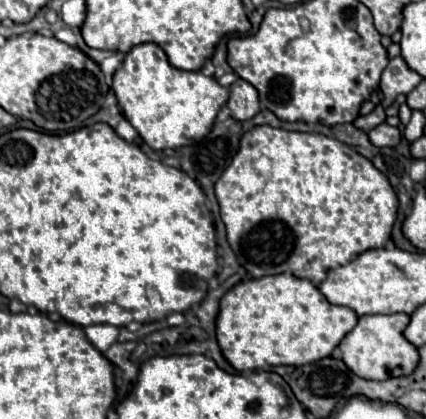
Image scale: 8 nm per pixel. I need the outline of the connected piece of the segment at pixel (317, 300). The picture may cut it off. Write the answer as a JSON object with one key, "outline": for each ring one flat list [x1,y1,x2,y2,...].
{"outline":[[276,274,236,284,220,302,216,338,224,358,240,372,268,366,304,366,334,352,340,340,358,324,358,314,330,304,306,278]]}

